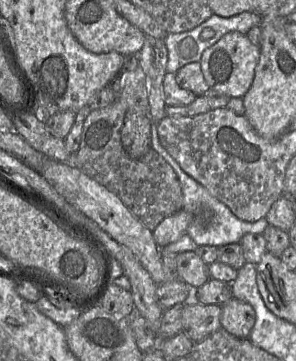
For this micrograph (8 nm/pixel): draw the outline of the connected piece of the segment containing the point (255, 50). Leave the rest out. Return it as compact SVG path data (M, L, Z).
M234 31L225 34L214 45L207 48L199 63L210 88L230 98L242 98L252 86L259 58L260 48L255 46L247 35Z

